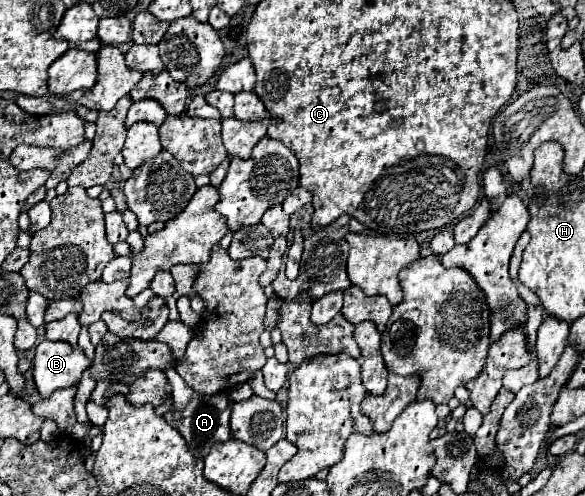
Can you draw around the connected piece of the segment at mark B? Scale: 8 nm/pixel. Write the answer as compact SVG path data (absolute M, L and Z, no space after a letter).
M44 339L32 359L32 375L36 389L42 397L50 397L52 391L76 385L82 371L90 365L82 349L70 347L70 343L58 343Z

